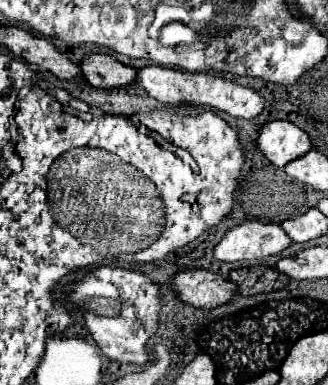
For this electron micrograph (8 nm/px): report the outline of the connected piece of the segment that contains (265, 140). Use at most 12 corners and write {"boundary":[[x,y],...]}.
{"boundary":[[268,121],[256,145],[276,167],[310,151],[310,137],[288,121]]}

